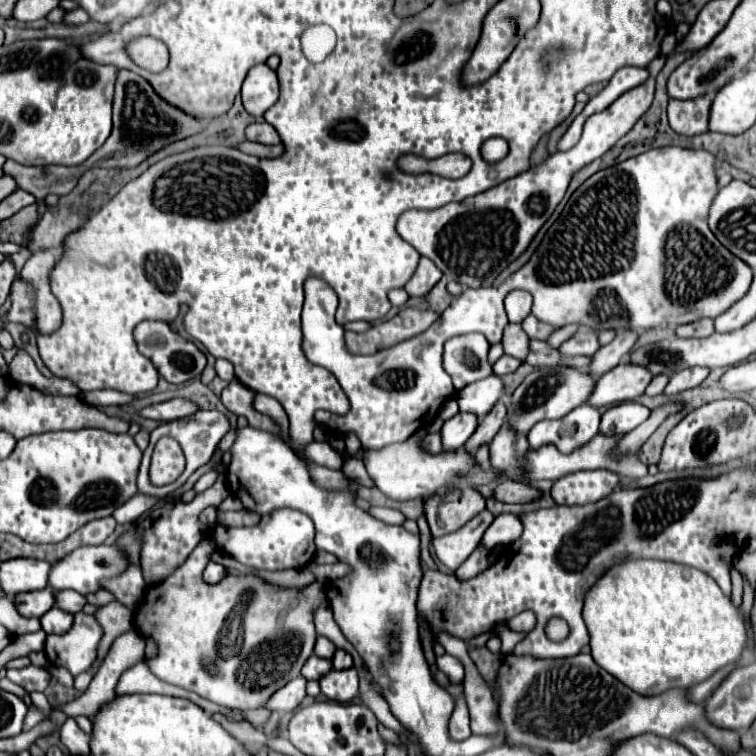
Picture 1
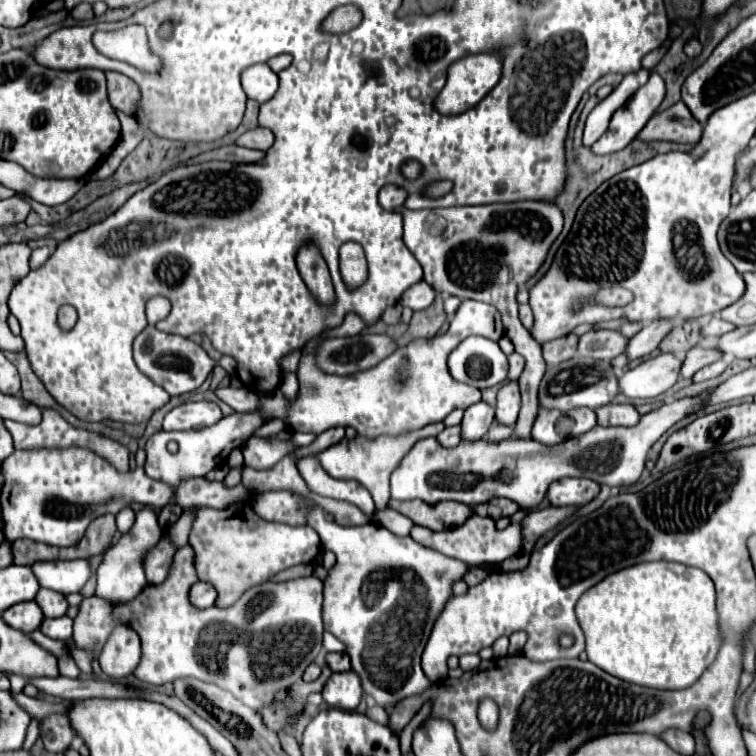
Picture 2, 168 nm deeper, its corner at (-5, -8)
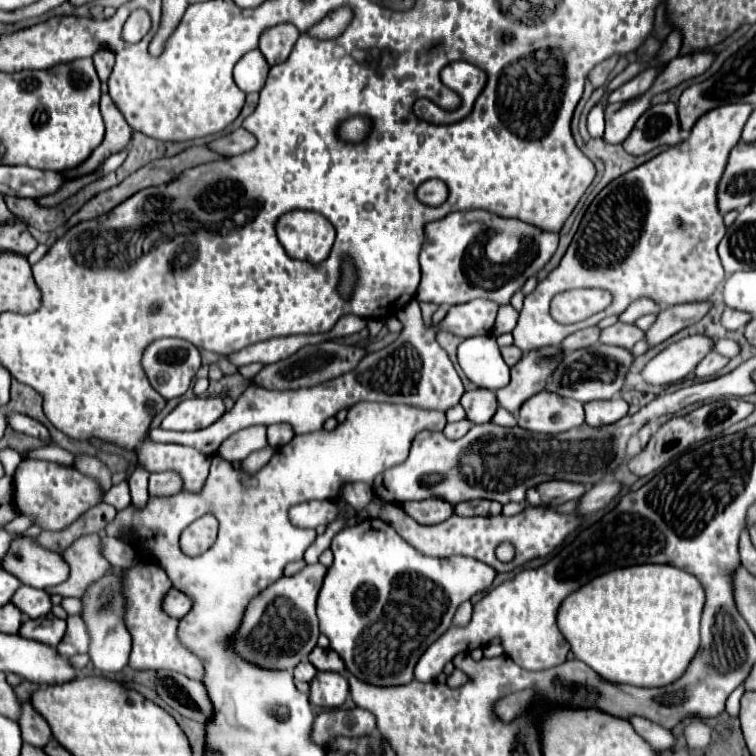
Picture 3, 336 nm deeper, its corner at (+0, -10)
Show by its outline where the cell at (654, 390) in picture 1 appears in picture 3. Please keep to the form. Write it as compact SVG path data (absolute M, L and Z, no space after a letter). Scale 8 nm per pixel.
M717 340L713 344L713 352L719 352L719 354L723 354L727 358L733 358L739 352L739 346L733 340Z

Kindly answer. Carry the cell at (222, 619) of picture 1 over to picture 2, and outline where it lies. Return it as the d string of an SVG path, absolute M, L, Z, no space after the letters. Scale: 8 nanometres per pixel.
M190 546L176 550L172 558L172 572L164 584L148 584L136 600L128 604L110 604L112 616L120 624L128 624L136 630L142 642L142 660L134 670L140 682L162 686L176 678L196 678L202 682L218 684L232 692L246 706L260 710L268 704L276 692L282 692L302 680L308 664L312 664L322 650L322 580L316 576L304 576L288 582L264 582L248 592L232 608L208 608L198 610L188 600L188 590L196 584L194 552Z

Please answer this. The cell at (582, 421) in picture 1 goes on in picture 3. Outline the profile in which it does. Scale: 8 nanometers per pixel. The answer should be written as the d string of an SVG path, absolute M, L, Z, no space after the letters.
M539 392L533 398L529 398L523 408L519 410L519 426L531 432L541 432L541 434L561 434L571 428L579 428L585 422L583 414L583 404L567 398L559 398L557 394L547 394Z

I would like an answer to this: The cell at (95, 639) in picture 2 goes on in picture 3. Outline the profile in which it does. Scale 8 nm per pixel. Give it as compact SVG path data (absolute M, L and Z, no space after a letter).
M63 598L61 606L65 608L65 612L67 612L69 616L81 616L81 612L83 612L81 600L75 600L75 598Z

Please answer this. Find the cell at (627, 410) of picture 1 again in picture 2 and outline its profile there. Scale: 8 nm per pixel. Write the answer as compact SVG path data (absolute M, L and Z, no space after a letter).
M606 404L596 410L600 426L632 426L640 420L640 414L632 404Z

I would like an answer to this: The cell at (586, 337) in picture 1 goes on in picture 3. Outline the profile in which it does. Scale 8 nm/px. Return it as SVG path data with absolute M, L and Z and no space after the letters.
M613 324L605 330L601 330L601 336L597 344L607 344L607 346L623 346L623 348L633 348L635 342L643 340L643 332L631 324Z

